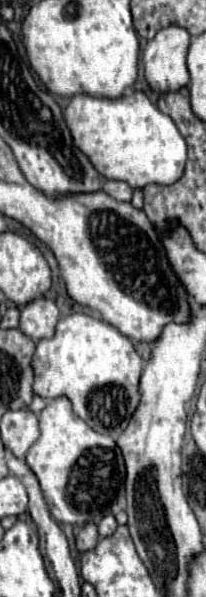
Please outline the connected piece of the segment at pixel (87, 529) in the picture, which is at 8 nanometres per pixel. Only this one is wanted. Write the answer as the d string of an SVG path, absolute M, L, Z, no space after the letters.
M87 523L87 525L79 531L79 535L75 537L75 545L77 545L77 549L79 549L81 553L93 549L93 547L97 545L97 541L99 541L99 535L97 535L97 525L95 525L95 523Z

